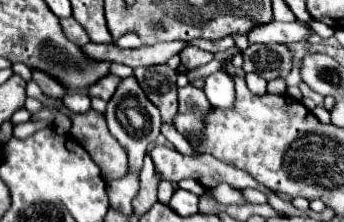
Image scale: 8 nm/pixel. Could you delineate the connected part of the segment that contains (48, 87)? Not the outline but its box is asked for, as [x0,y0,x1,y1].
[34,71,66,99]

